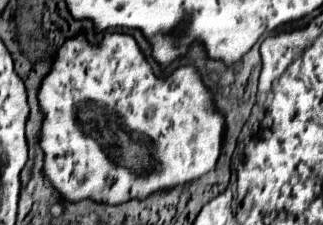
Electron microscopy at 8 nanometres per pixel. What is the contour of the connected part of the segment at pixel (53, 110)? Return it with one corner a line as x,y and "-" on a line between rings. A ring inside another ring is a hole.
84,32
66,40
66,44
62,44
62,48
58,48
58,52
54,56
52,70
42,78
42,84
40,84
40,90
38,90
38,104
40,104
40,112
44,114
44,120
42,120
42,126
40,126
40,148
44,152
42,176
52,184
52,188
66,202
92,200
92,202
98,202
98,204
116,206
116,204
124,204
128,200
146,200
148,196
156,194
158,190
184,186
184,184
194,182
194,180
202,178
204,174
212,172
216,168
220,152
222,152
226,120
224,120
224,114
216,108
216,104
212,100
212,90
204,84
198,68
196,66
178,66
172,74
158,76
158,74
154,74
150,62
146,60
144,52
136,44
134,36
130,36
130,34
120,34
120,32
104,34
98,40
98,44
90,42
-
148,110
152,110
152,116
146,116

